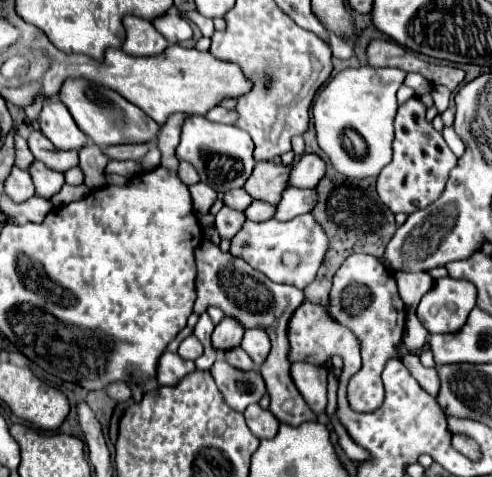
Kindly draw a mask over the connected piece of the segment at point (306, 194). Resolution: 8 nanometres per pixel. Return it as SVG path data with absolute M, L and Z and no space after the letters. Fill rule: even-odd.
M288 187L288 191L284 191L282 201L276 207L276 215L274 219L280 221L290 221L298 215L310 213L316 207L316 189L298 189L298 187Z

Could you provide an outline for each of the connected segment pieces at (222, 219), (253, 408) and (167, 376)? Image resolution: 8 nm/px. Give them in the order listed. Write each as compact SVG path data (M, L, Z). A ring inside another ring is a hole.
M224 205L218 211L218 215L216 215L216 229L218 229L218 233L220 233L222 239L224 237L232 239L240 231L240 227L244 225L244 221L246 221L246 215L242 211L236 211L236 209Z
M252 403L246 411L244 411L246 423L250 427L250 431L258 437L258 439L272 439L278 433L280 421L272 415L272 411L262 409L258 403Z
M164 351L158 359L158 367L156 367L156 381L160 385L170 385L170 383L178 383L184 375L188 375L188 371L194 371L196 365L194 361L182 359L178 353L170 353Z

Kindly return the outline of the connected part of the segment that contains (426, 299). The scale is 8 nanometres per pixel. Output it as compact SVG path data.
M446 277L434 281L434 287L422 297L416 315L430 335L456 333L466 323L474 305L474 283Z

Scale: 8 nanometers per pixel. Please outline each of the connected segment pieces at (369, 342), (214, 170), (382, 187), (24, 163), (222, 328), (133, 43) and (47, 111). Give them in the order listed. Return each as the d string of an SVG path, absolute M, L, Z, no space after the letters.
M350 255L334 275L328 313L338 323L344 323L348 329L352 329L362 347L362 369L349 382L348 401L356 411L374 411L384 399L380 373L390 357L400 357L398 343L402 341L406 321L406 309L398 295L392 273L388 273L372 255Z
M188 115L182 125L180 145L176 147L176 155L180 161L188 161L196 167L200 181L210 185L214 191L230 191L236 187L244 187L254 169L254 143L248 133L244 133L236 125L224 125L204 119L202 115Z
M408 99L408 103L398 107L396 113L396 139L394 139L394 157L380 175L378 175L378 195L380 201L392 213L414 213L418 209L428 207L436 201L448 181L450 171L456 167L458 159L452 149L446 145L440 131L426 119L426 105L420 99Z
M18 133L16 135L16 167L28 169L32 163L34 163L34 155L30 153L26 139Z
M226 315L226 317L216 325L216 329L214 329L214 333L212 333L212 343L214 343L214 347L216 347L218 351L226 351L228 347L240 345L242 335L244 335L242 323L240 323L238 319Z
M124 17L126 41L122 51L134 57L152 57L166 51L168 41L154 29L154 25L140 17Z
M50 99L40 111L40 131L62 149L80 149L86 145L86 135L76 127L70 111L60 99Z

